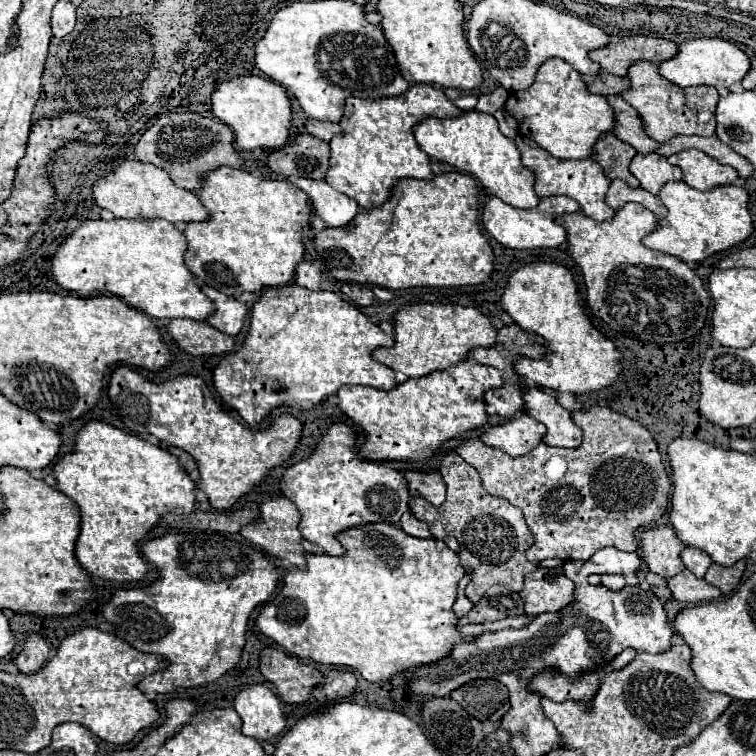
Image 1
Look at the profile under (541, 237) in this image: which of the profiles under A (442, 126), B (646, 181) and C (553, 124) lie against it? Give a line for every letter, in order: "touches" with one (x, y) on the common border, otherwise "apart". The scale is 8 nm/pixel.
A: touches (513, 205)
B: apart
C: apart

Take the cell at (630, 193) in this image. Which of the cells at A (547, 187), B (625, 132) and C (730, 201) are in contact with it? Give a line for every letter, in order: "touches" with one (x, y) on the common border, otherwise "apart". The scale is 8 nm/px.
A: touches (605, 199)
B: apart
C: touches (665, 206)

